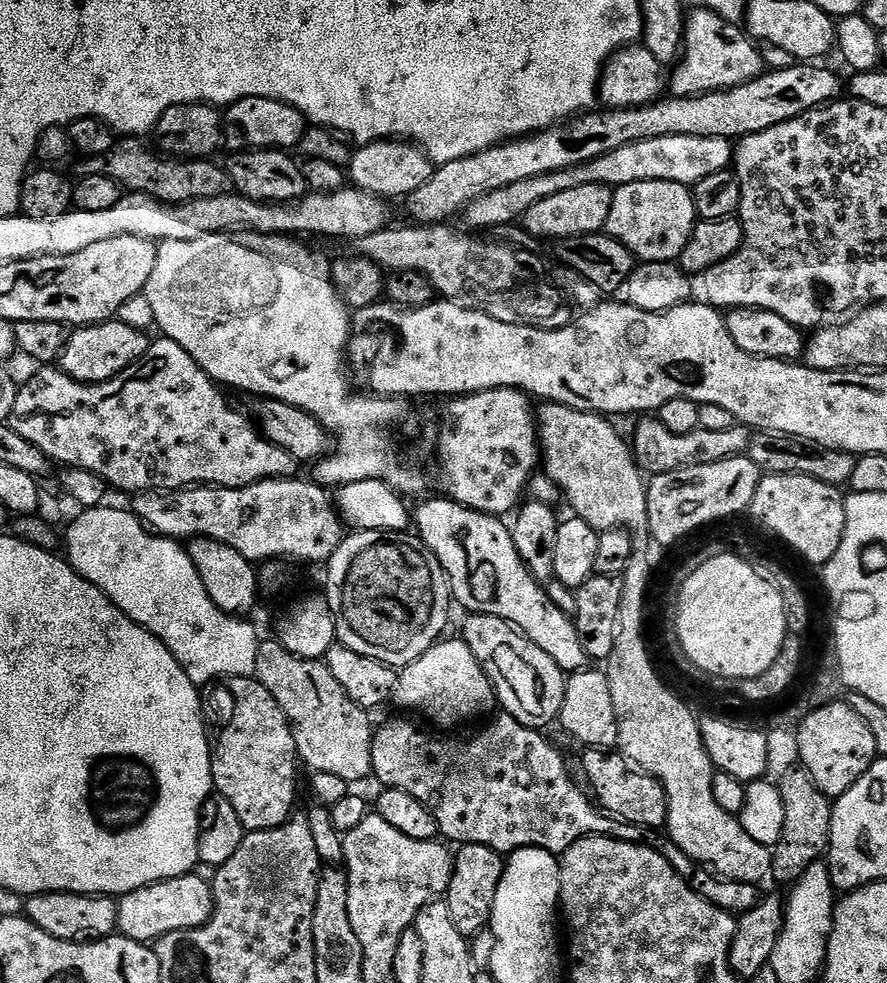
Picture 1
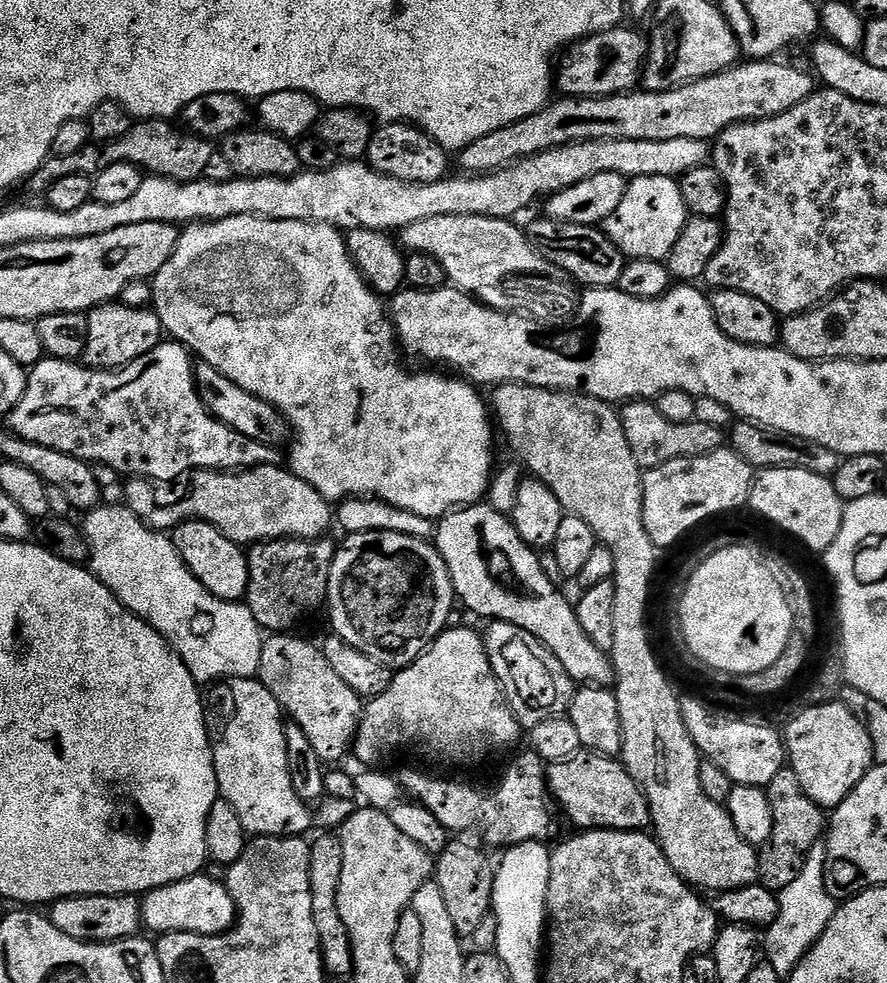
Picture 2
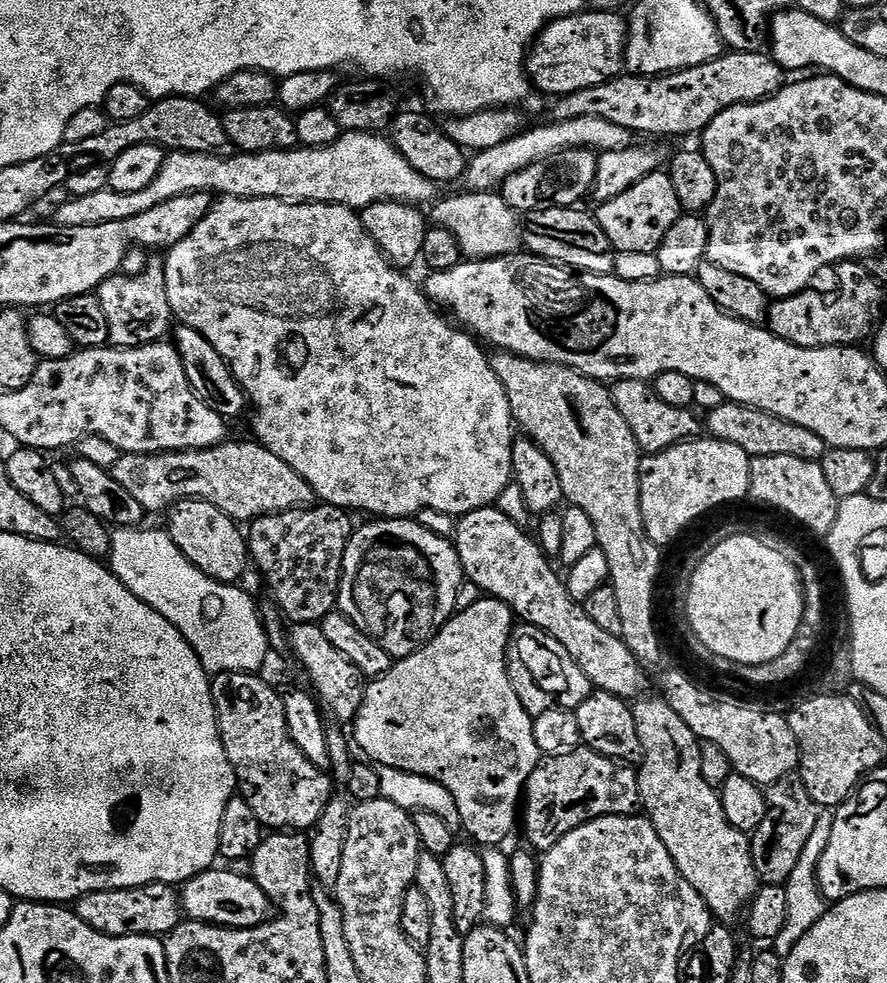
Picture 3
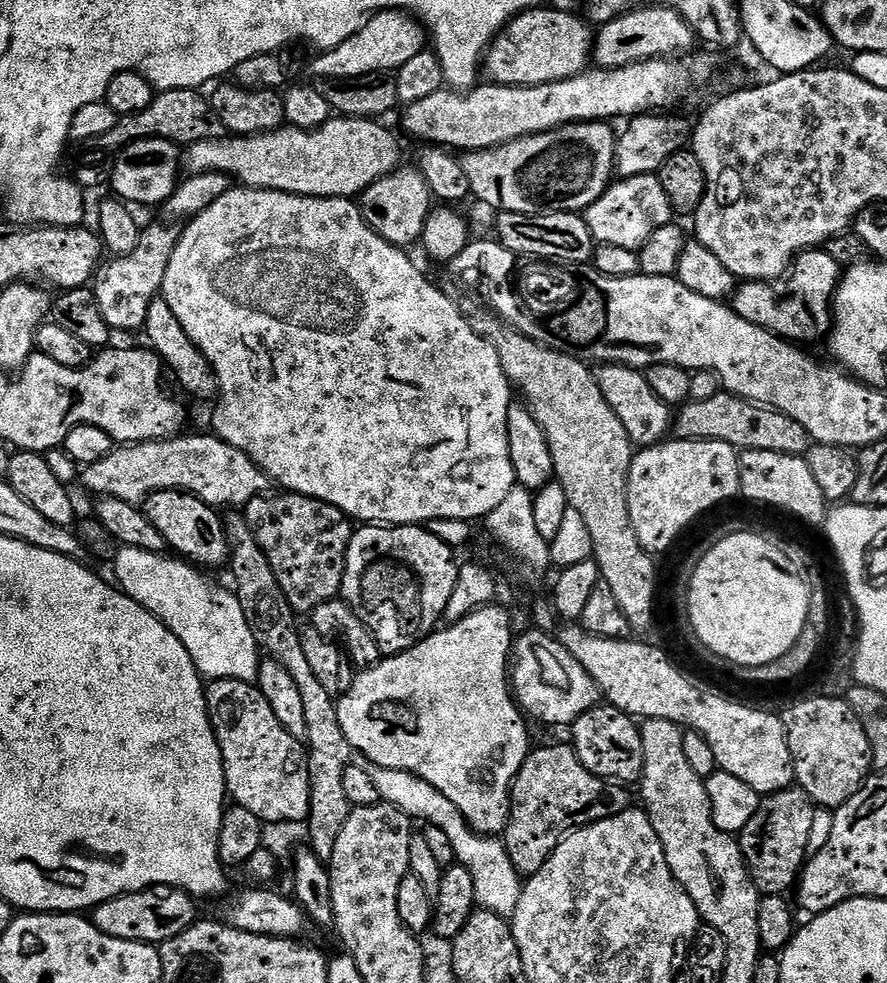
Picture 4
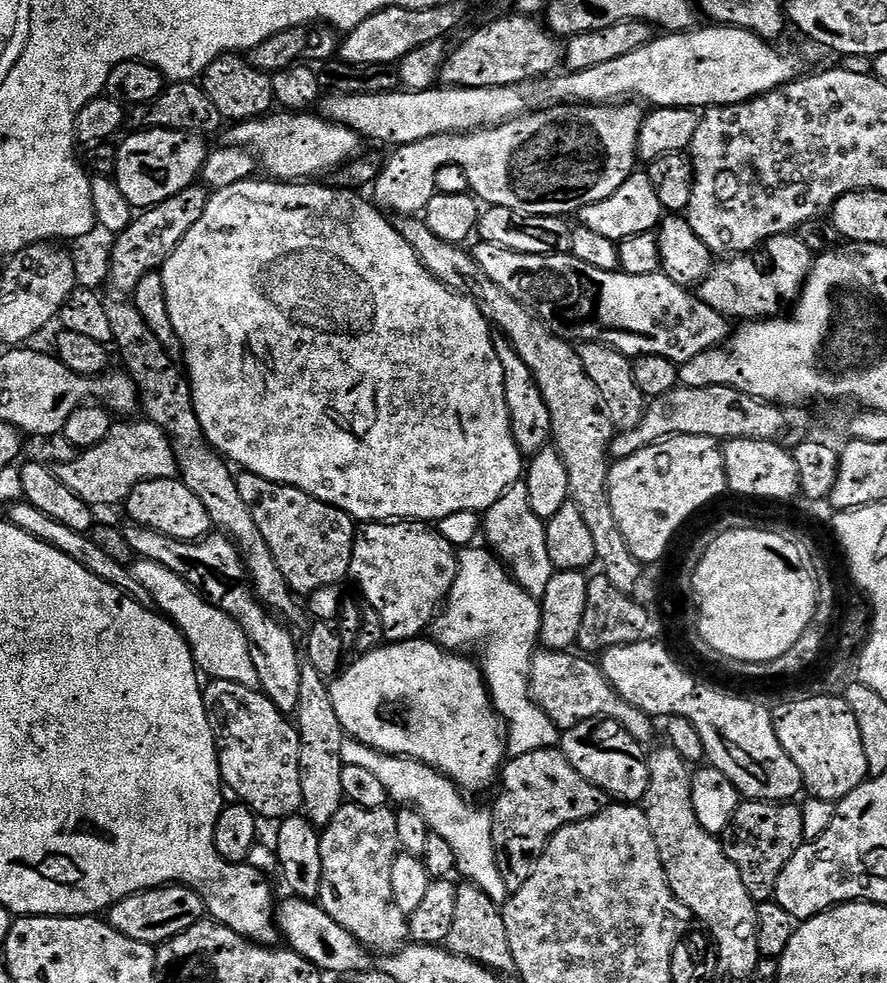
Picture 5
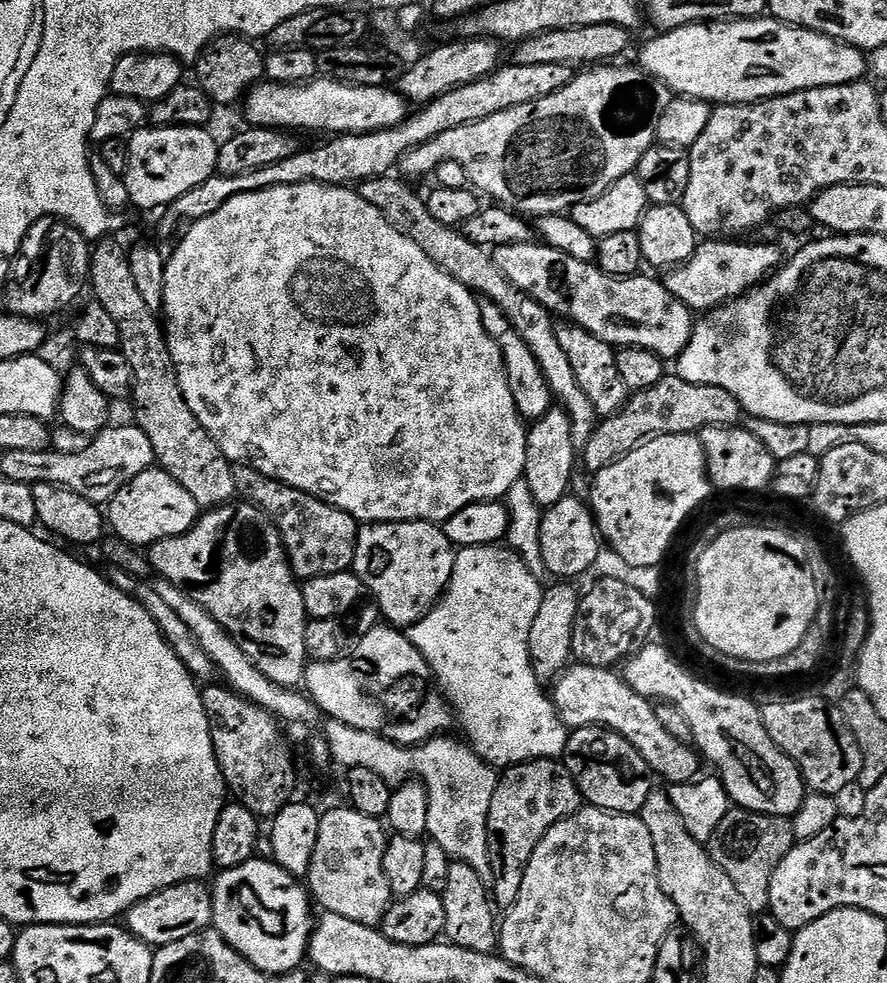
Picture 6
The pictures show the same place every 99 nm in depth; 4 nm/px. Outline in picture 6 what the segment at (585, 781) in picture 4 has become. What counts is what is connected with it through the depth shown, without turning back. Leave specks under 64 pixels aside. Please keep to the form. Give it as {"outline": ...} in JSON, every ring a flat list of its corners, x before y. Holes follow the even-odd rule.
{"outline":[[559,759,522,762,499,773,488,815,488,842,498,850,498,867,494,872,496,885,493,883,490,888,497,909,507,910,514,906,522,890,526,866,530,866,530,858,549,828,565,816,573,816,585,804,570,770]]}

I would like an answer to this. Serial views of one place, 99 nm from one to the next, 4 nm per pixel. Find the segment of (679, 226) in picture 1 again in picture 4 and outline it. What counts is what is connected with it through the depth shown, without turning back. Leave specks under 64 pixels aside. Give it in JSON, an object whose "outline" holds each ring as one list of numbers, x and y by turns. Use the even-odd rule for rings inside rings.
{"outline":[[651,172,641,176,626,176,609,183,608,189,585,208,582,215,597,245,609,244,633,250,642,247,654,230,662,230,662,226,674,220,670,198,666,198,666,190,662,190,659,175]]}

